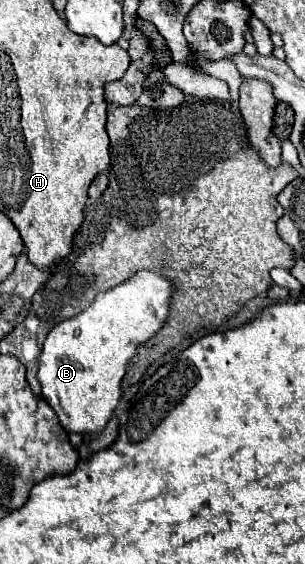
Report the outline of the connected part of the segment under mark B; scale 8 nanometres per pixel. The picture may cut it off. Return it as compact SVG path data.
M138 272L128 282L98 294L76 318L64 320L46 336L38 378L42 396L54 408L66 432L102 432L122 396L122 376L136 346L150 340L168 318L172 284L156 272Z

